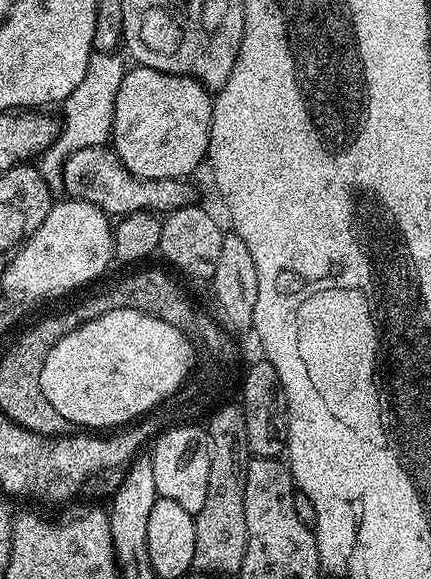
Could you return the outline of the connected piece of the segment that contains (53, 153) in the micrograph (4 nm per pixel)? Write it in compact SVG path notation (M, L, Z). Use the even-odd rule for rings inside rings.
M94 52L87 67L87 75L75 91L63 102L65 121L60 126L57 139L51 148L46 149L36 162L35 168L43 175L49 188L60 190L64 183L64 165L68 157L85 147L104 145L113 136L113 108L115 95L119 91L119 83L125 78L127 65L120 61L117 53Z

